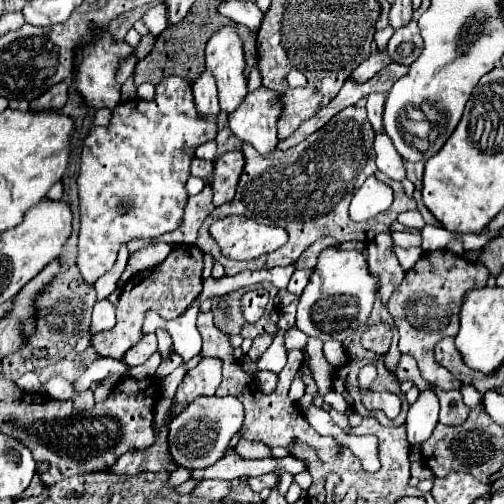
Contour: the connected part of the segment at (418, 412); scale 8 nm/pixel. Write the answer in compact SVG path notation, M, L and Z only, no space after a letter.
M432 390L420 392L418 400L410 406L406 418L408 430L408 446L410 450L420 450L422 442L426 442L438 424L438 398Z

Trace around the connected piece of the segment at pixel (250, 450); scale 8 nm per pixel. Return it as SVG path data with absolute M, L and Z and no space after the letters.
M240 440L236 446L236 454L240 458L246 460L254 460L254 458L268 458L270 456L270 448L260 444L260 442L250 442L250 440Z

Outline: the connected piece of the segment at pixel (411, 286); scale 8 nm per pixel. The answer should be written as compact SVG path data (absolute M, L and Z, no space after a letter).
M450 250L424 252L420 260L406 270L404 280L394 288L386 308L392 314L398 332L400 332L400 352L410 354L418 362L418 370L424 380L440 386L442 390L460 388L462 384L434 360L434 346L446 338L458 334L458 310L466 290L484 288L490 272L482 262L468 262L462 256L452 254Z

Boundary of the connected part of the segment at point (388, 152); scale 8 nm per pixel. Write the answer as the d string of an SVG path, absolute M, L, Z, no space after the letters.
M376 134L374 140L375 163L380 172L390 176L392 180L402 180L406 176L404 172L404 160L396 152L393 142L386 134Z

